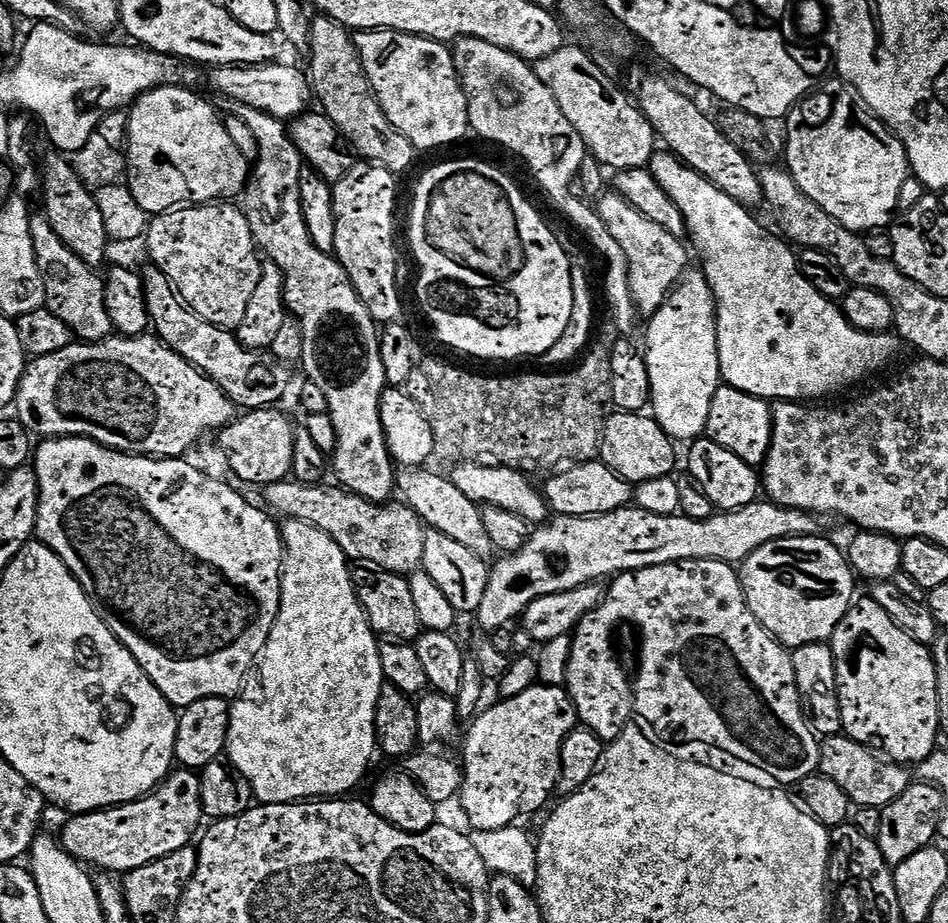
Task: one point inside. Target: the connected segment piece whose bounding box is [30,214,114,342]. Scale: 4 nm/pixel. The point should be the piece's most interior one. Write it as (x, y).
(73, 291)

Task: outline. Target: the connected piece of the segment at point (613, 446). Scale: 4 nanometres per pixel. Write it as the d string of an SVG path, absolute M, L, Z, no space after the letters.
M613 411L608 419L608 423L604 425L604 437L600 443L599 459L610 470L614 470L629 484L635 486L645 484L654 478L662 478L663 476L672 476L676 468L676 448L672 437L666 434L666 430L662 430L662 426L651 415L641 414L638 412L622 412Z

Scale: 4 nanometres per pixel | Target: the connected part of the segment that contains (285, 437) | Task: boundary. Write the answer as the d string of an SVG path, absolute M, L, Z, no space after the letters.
M279 407L254 408L237 415L231 424L219 429L220 452L228 468L244 484L267 486L292 475L296 428Z

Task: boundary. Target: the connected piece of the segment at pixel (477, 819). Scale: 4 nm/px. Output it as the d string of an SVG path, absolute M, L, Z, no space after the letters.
M537 683L535 688L526 690L522 694L518 694L509 700L501 699L499 703L500 704L494 705L493 708L486 709L487 707L485 707L483 711L469 723L473 724L469 726L468 733L464 736L464 760L462 759L462 779L460 782L458 804L464 807L464 812L468 815L469 822L473 824L471 827L477 832L513 827L513 825L519 821L516 819L519 818L520 811L522 811L523 808L528 812L536 812L551 798L552 791L554 793L557 791L558 781L560 779L560 751L562 750L562 742L578 726L576 708L572 705L572 699L568 697L567 691L565 691L563 687L549 688L546 684Z

